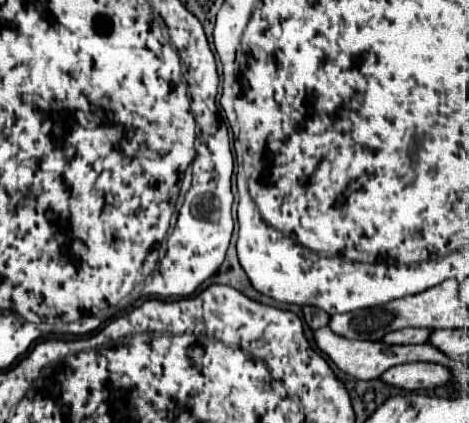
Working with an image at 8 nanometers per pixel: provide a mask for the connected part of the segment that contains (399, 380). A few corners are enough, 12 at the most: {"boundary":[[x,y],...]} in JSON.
{"boundary":[[414,362],[390,368],[380,380],[404,392],[446,384],[450,372]]}

